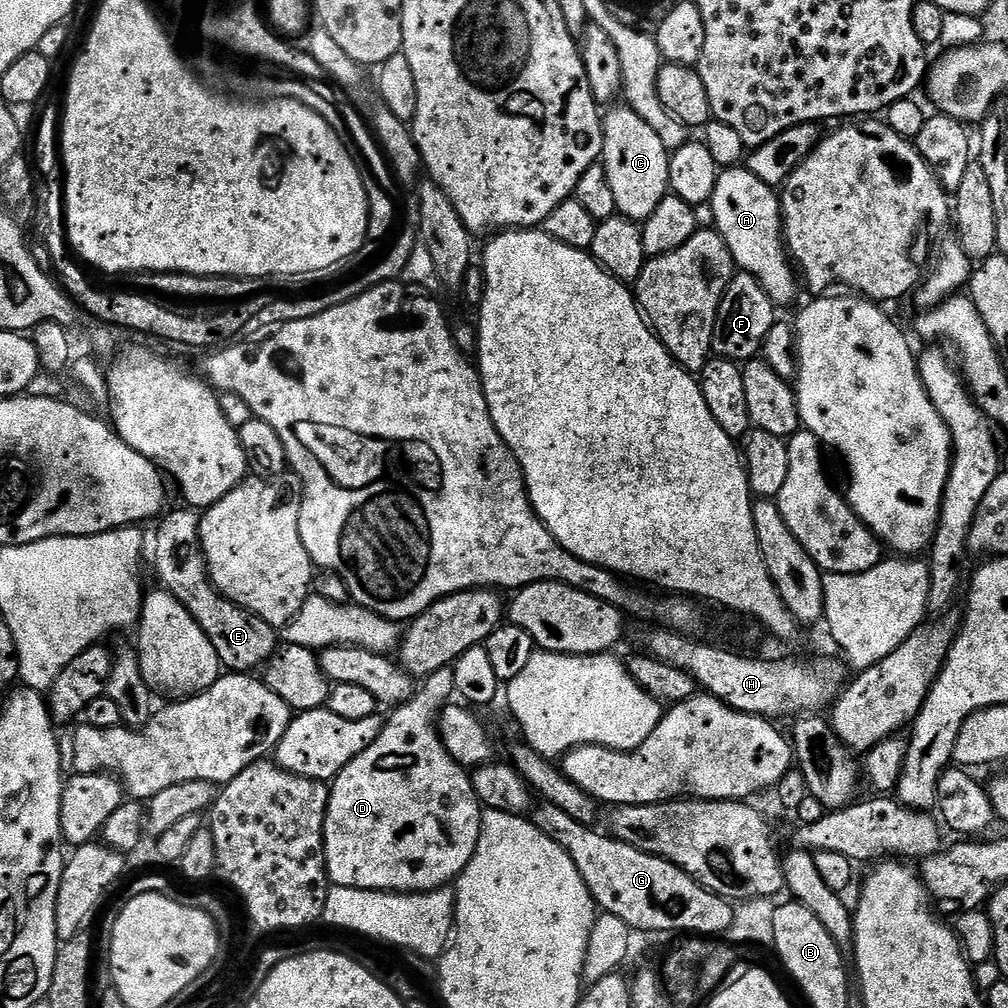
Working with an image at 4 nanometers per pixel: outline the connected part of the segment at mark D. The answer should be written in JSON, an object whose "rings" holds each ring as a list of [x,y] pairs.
{"rings":[[[454,667],[434,670],[434,674],[423,677],[422,683],[412,693],[412,697],[405,704],[399,705],[391,717],[385,719],[384,728],[378,738],[358,758],[354,758],[331,781],[328,793],[328,809],[324,823],[324,865],[328,871],[329,881],[337,888],[357,888],[358,890],[374,890],[375,892],[433,892],[436,888],[451,885],[460,871],[468,865],[474,850],[478,846],[480,837],[480,817],[482,805],[472,785],[472,777],[463,764],[459,764],[450,753],[440,737],[438,721],[440,711],[449,703],[450,697],[456,692],[454,682]]]}

